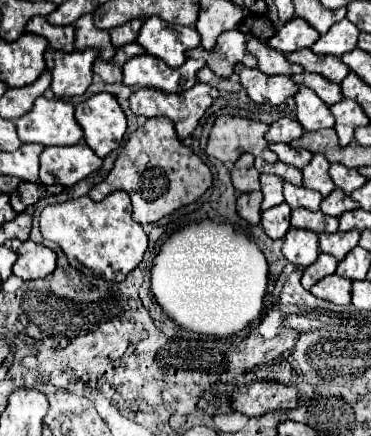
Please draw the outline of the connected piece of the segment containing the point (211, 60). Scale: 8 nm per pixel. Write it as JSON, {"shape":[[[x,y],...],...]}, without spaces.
{"shape":[[[239,30],[223,32],[213,50],[205,50],[201,46],[189,50],[187,58],[205,58],[207,66],[221,78],[229,78],[239,62],[247,68],[257,68],[257,60],[245,50],[245,34]]]}

